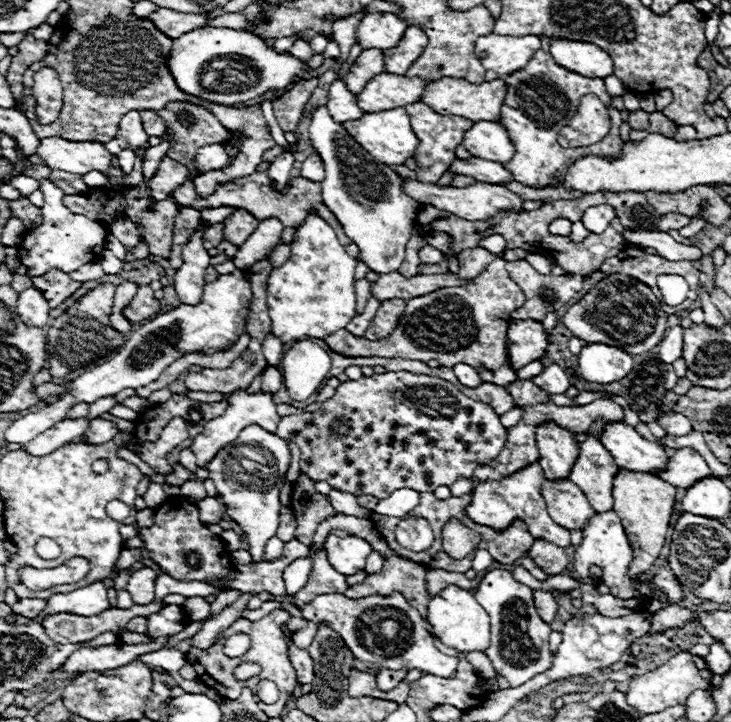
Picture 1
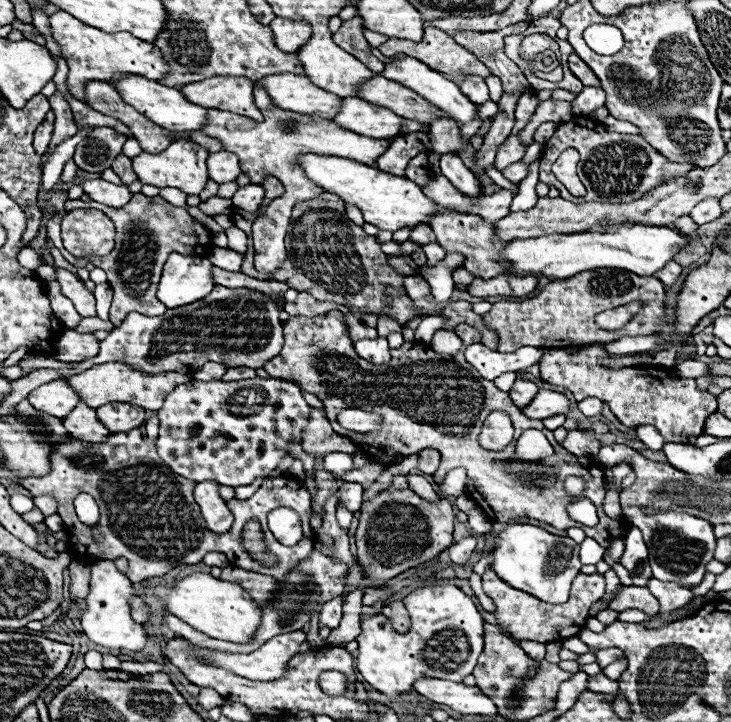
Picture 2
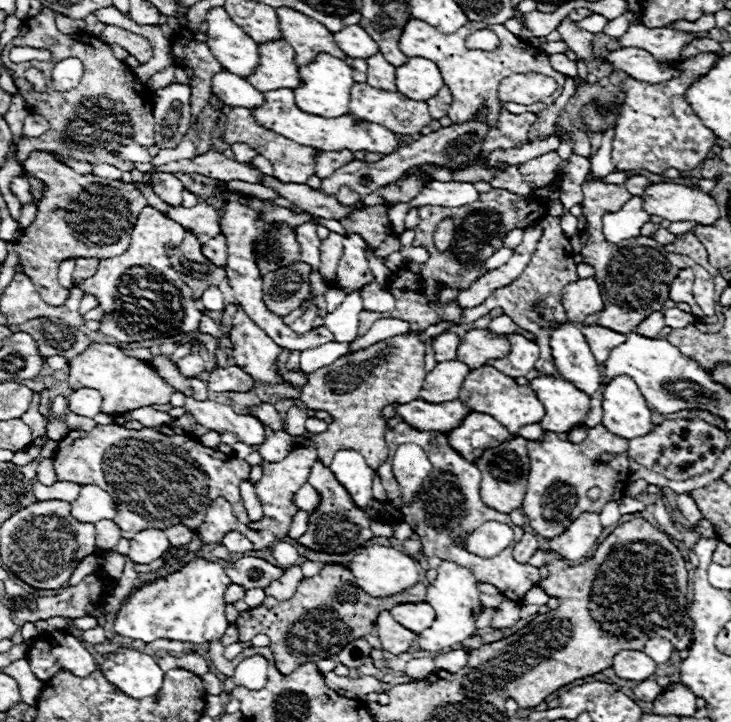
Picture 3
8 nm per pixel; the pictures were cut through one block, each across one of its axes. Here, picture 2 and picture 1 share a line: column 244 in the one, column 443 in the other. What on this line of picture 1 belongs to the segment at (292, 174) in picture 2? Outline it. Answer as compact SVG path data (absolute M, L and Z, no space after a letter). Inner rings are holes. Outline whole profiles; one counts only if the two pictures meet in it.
M416 102L406 106L406 112L410 116L410 124L416 130L416 138L420 140L416 148L416 162L418 162L418 178L420 182L438 182L440 176L450 168L452 160L456 158L456 146L462 144L466 130L472 128L472 120L462 116L434 116L434 110L426 106L424 102Z

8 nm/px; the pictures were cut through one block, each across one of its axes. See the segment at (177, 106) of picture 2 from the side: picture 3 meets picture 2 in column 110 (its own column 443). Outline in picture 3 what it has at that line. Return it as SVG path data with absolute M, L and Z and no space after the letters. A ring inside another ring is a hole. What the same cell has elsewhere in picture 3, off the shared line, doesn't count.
M408 58L408 62L396 68L396 88L410 100L426 102L438 94L444 86L438 66L426 58Z

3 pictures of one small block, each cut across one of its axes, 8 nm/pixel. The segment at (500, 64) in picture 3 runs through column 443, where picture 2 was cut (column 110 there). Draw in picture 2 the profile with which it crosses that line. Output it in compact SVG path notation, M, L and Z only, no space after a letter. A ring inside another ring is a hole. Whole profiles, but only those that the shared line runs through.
M58 10L54 14L48 16L50 18L50 26L52 26L52 36L54 40L60 44L62 48L62 56L68 62L68 90L72 92L74 98L84 100L84 82L88 80L110 80L116 72L124 72L124 74L140 74L148 80L158 80L160 76L166 76L168 72L168 64L164 64L164 58L160 56L158 48L154 48L154 44L144 42L140 38L134 38L128 32L102 32L98 28L92 28L88 24L82 24L80 20L76 20L74 16L70 16L64 10Z

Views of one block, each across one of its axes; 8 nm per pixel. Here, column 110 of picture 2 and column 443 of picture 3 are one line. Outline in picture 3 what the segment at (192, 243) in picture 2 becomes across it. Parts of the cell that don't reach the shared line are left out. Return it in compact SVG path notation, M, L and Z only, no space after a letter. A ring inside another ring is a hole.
M492 188L490 192L480 194L480 198L472 204L466 206L458 206L458 208L444 208L441 206L421 206L418 208L420 214L420 222L416 226L416 238L412 242L412 246L426 246L430 252L428 262L424 264L416 264L416 262L406 262L402 268L402 276L406 278L420 278L420 280L390 280L388 284L388 292L394 296L394 304L396 308L392 312L372 312L362 310L358 320L358 336L364 336L364 332L382 318L398 318L398 320L406 320L410 322L410 332L422 332L428 326L434 326L438 322L458 322L462 318L462 308L456 300L452 300L448 306L440 306L438 294L444 286L454 286L458 292L462 292L464 288L468 288L474 280L478 280L480 276L484 276L486 270L486 260L488 260L488 246L496 252L502 248L502 242L506 238L506 234L514 228L528 228L528 224L532 224L534 220L546 216L548 204L540 202L536 198L526 200L520 198L516 194L512 194L510 190L504 188ZM444 218L452 218L456 220L456 236L452 240L452 248L448 248L448 252L438 252L438 248L432 248L432 234L438 226L440 220Z

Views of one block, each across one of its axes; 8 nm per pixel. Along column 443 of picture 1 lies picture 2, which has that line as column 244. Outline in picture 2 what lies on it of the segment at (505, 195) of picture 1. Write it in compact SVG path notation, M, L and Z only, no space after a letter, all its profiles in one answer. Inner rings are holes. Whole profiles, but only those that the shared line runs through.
M248 184L244 188L238 188L238 192L232 196L232 204L246 212L254 212L258 210L262 198L264 198L264 188L260 184Z

